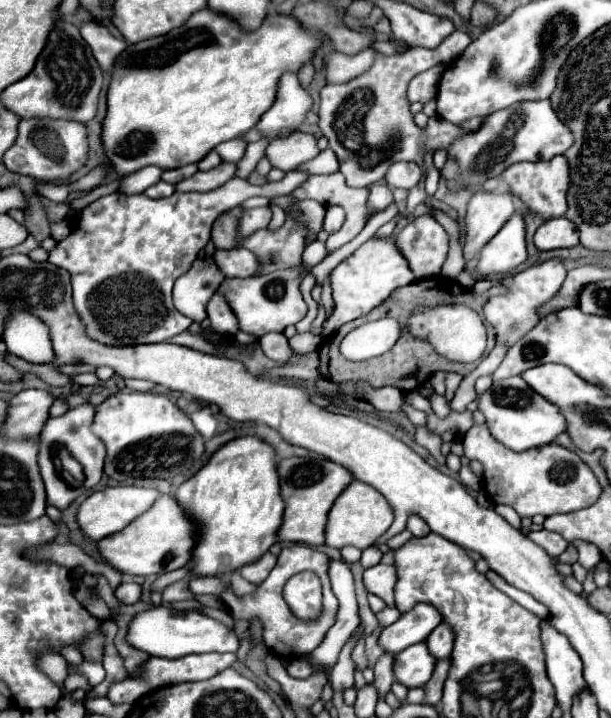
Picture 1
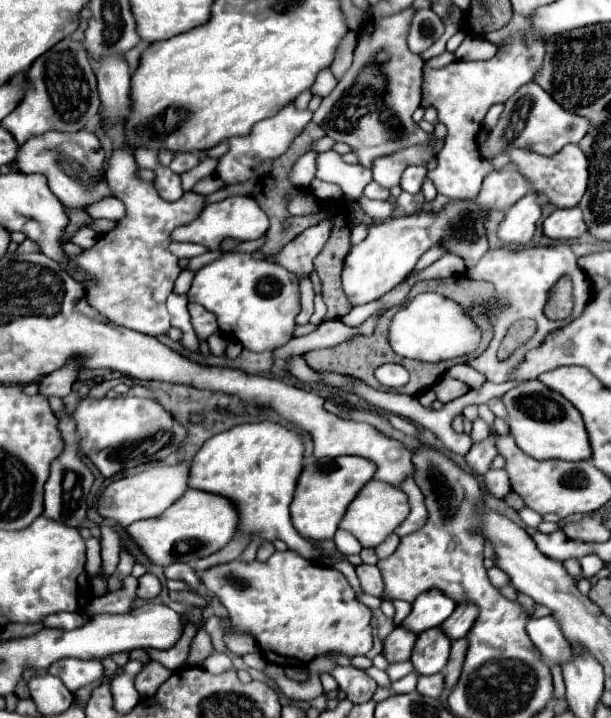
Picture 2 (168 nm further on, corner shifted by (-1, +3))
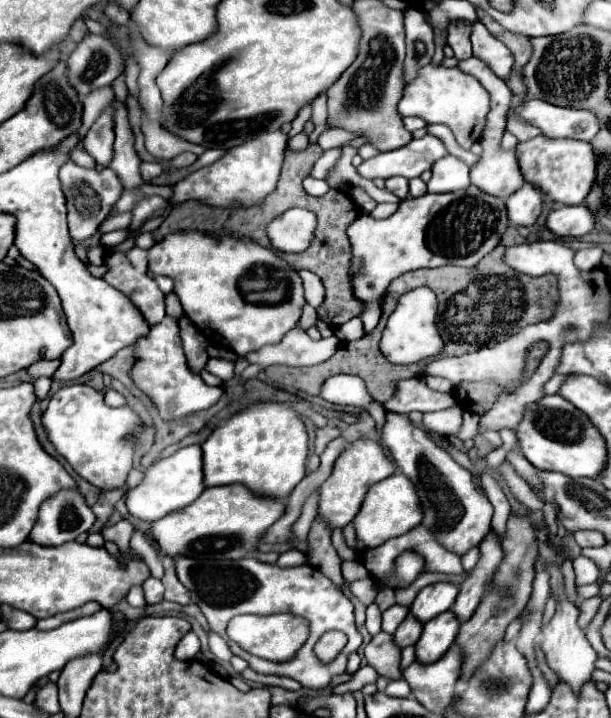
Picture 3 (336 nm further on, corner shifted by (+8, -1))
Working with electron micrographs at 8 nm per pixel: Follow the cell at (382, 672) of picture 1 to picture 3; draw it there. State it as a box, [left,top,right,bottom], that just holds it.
[394,615,422,649]

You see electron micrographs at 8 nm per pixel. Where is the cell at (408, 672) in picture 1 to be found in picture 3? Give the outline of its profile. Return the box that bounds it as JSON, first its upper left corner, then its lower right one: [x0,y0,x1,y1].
[416,611,458,663]

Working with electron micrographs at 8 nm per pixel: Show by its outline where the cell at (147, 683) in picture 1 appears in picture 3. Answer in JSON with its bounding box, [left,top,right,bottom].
[174,631,200,661]

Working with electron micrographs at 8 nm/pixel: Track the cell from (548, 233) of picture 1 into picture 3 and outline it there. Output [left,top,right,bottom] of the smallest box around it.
[546,205,594,237]

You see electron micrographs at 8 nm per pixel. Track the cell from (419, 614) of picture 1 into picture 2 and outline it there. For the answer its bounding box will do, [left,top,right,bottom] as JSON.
[401,589,457,635]

